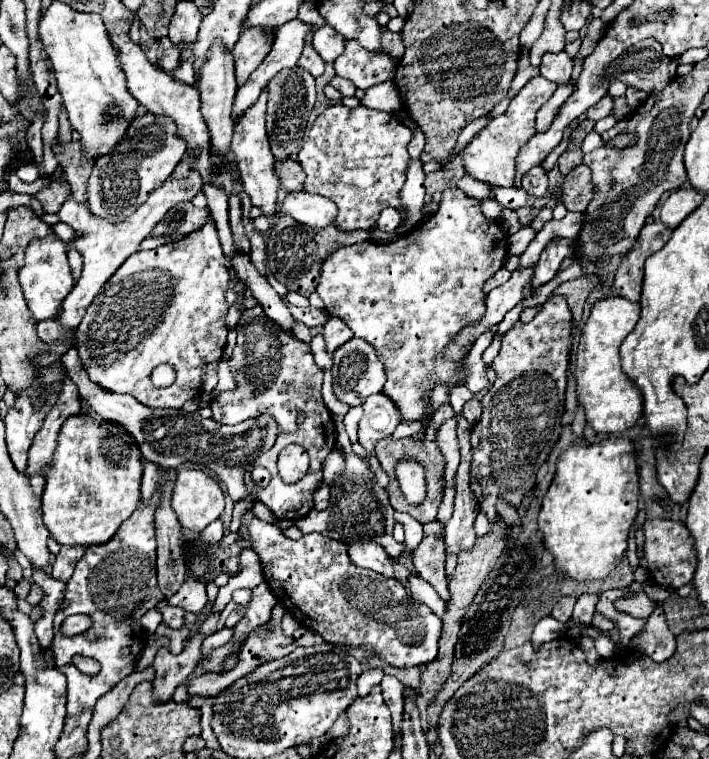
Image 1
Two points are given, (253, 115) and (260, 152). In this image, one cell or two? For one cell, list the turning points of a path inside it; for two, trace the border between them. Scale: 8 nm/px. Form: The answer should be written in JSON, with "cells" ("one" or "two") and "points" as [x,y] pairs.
{"cells":"one","points":[[253,149]]}

